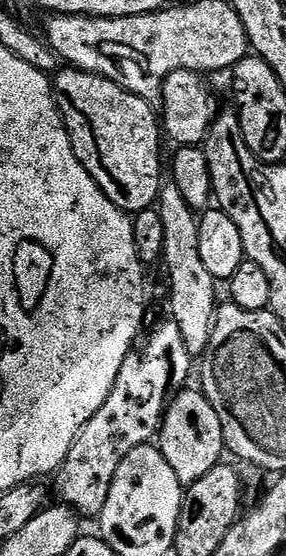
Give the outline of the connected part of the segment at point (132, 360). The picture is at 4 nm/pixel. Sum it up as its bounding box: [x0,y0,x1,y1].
[52,319,192,518]

